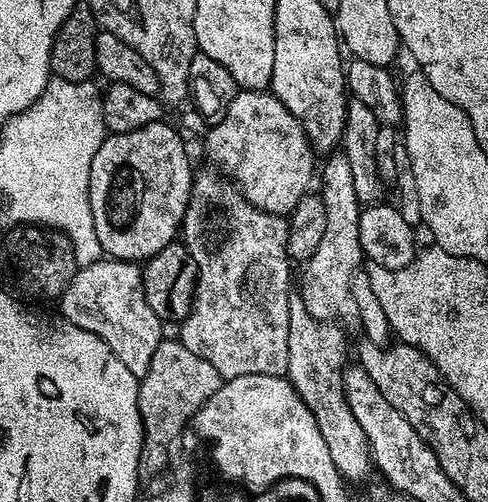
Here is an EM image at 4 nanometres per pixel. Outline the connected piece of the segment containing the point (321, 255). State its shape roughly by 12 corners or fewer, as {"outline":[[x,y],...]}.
{"outline":[[349,158],[321,164],[325,234],[302,265],[305,306],[359,322],[351,275],[365,251]]}

